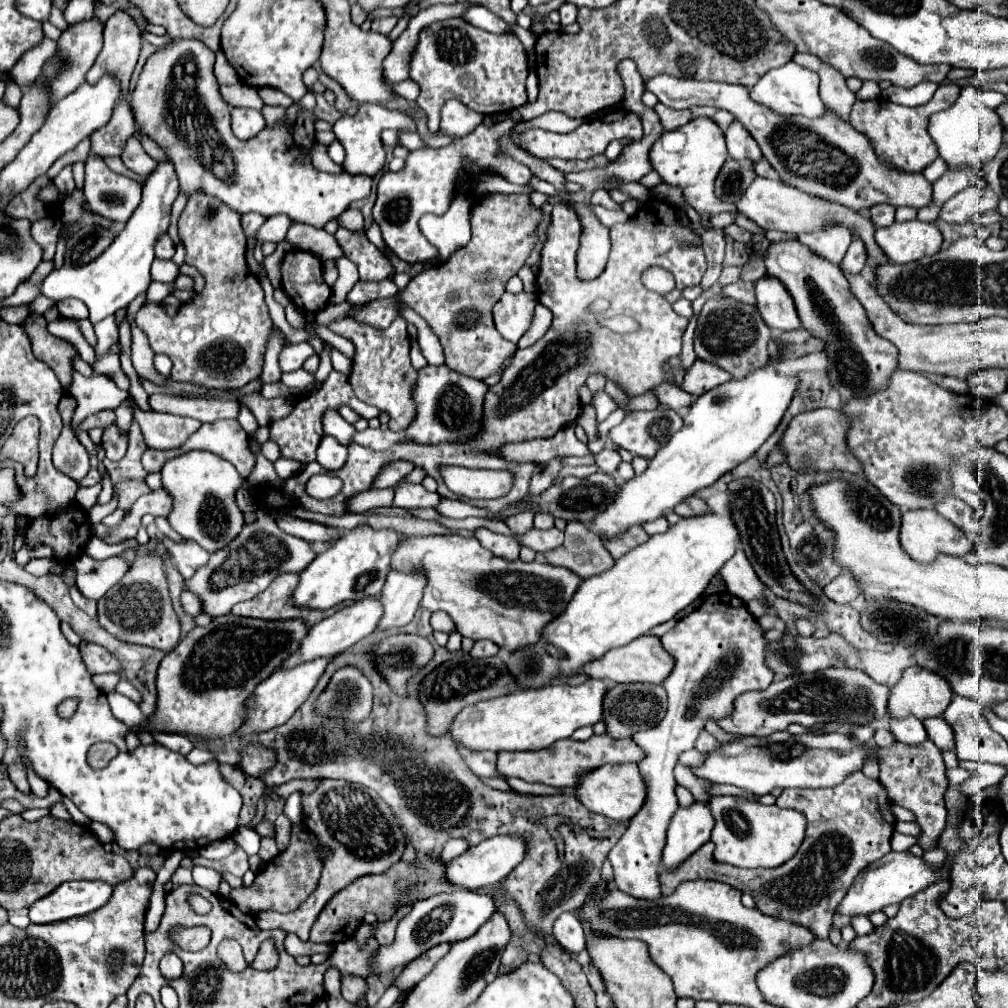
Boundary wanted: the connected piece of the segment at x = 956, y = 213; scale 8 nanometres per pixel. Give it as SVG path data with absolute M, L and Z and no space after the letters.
M968 186L966 190L954 194L950 200L944 202L940 210L940 220L964 224L964 220L980 216L986 210L994 210L996 206L998 206L998 200L994 192L978 186Z

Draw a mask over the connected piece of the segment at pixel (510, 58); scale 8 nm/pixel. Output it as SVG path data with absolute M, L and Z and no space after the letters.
M464 20L434 22L420 32L420 42L412 56L410 78L420 84L418 106L428 114L428 128L440 128L440 110L448 100L458 100L480 114L502 114L506 110L526 104L526 50L514 34L492 34L466 24Z

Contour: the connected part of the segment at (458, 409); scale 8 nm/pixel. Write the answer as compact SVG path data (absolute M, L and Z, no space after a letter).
M446 364L442 366L424 366L418 370L418 378L416 384L412 386L412 400L416 404L416 416L410 422L408 428L394 432L394 430L376 430L372 434L372 428L364 430L364 432L356 432L356 444L364 446L364 448L372 448L372 450L388 450L390 446L398 444L398 442L414 442L414 444L442 444L442 442L468 442L480 436L480 432L484 430L484 398L486 398L488 386L482 380L476 380L472 376L466 374L458 374L456 370L448 368Z

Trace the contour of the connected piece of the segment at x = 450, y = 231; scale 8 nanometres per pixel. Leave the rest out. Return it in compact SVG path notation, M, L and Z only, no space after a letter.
M460 192L454 196L450 208L442 216L426 214L420 220L420 230L428 238L428 242L438 250L436 260L444 262L452 252L468 244L470 240L470 220L468 210L472 202L470 198Z

